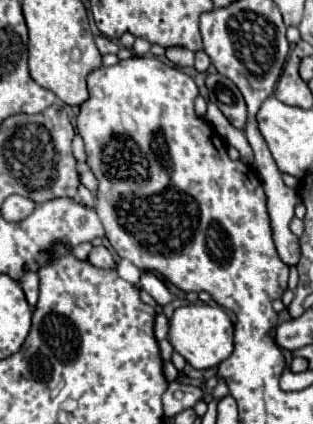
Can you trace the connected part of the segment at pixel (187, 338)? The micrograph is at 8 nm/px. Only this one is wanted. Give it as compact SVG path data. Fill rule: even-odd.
M189 304L177 308L169 326L169 342L197 370L219 366L233 352L233 322L221 306Z

